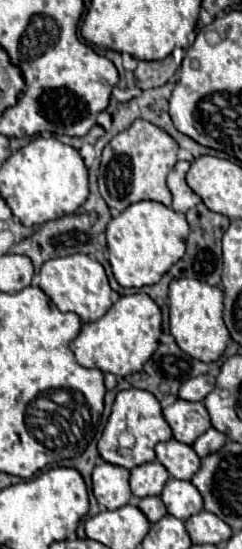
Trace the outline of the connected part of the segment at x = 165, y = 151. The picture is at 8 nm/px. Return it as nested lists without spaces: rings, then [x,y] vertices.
[[[137,119],[129,129],[117,133],[103,149],[99,167],[99,191],[111,209],[123,211],[131,203],[151,199],[171,205],[171,193],[165,185],[167,173],[177,163],[179,145],[163,129],[145,119]]]

